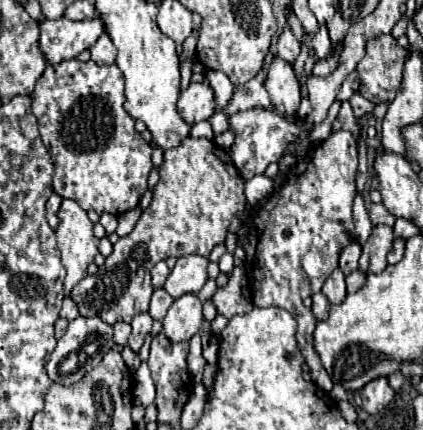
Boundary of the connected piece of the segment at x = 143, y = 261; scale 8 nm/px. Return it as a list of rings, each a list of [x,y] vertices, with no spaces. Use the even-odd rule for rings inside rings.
[[[187,138],[177,148],[165,150],[165,160],[159,168],[159,176],[161,178],[155,186],[153,200],[149,208],[141,214],[133,232],[119,238],[119,242],[113,246],[111,256],[105,260],[105,268],[101,266],[97,274],[85,276],[69,294],[79,304],[81,316],[99,316],[107,324],[115,324],[119,320],[131,322],[135,314],[145,312],[149,308],[149,298],[153,294],[149,272],[159,260],[167,260],[169,256],[179,258],[187,254],[199,254],[207,258],[213,246],[225,242],[229,224],[235,214],[239,210],[245,210],[243,178],[239,176],[237,168],[233,168],[233,160],[229,158],[229,154],[207,138]]]

